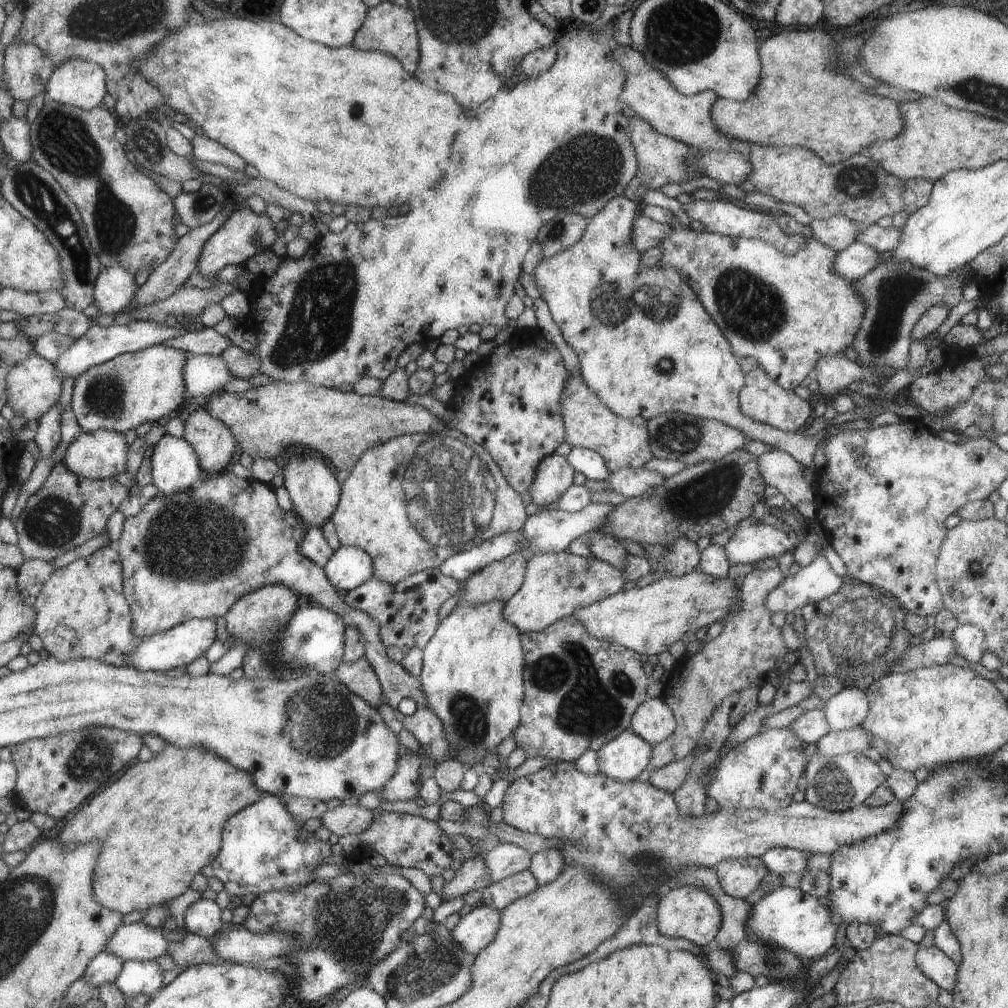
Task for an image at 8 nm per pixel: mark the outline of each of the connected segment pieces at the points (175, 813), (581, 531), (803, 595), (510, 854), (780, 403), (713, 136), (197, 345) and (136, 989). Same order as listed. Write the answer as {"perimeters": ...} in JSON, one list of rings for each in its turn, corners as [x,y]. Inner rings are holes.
{"perimeters":[[[[166,743],[161,752],[152,753],[148,761],[131,764],[125,770],[125,776],[95,793],[64,826],[59,840],[66,847],[103,840],[105,854],[101,854],[94,876],[96,901],[121,914],[129,914],[132,910],[146,911],[183,894],[200,870],[216,860],[228,818],[261,797],[262,793],[247,771],[239,770],[213,751]]],[[[590,502],[587,506],[574,513],[568,513],[559,509],[549,509],[548,507],[543,507],[540,510],[537,509],[535,513],[528,515],[527,520],[521,528],[524,532],[526,548],[517,552],[521,553],[526,560],[529,560],[534,554],[540,552],[565,551],[571,540],[585,536],[590,531],[601,527],[607,520],[608,514],[613,510],[613,507],[611,503]]],[[[823,555],[815,557],[795,575],[784,578],[765,597],[766,609],[786,613],[809,603],[829,600],[840,588],[843,580],[835,575]]],[[[499,843],[497,846],[491,846],[487,852],[483,853],[486,873],[490,880],[488,884],[493,884],[495,881],[508,877],[511,874],[528,869],[531,855],[530,852],[513,843]]],[[[742,357],[741,370],[744,373],[744,386],[740,390],[740,410],[749,418],[782,430],[786,433],[794,433],[807,422],[811,408],[807,401],[797,398],[791,390],[781,387],[753,357]]],[[[612,44],[612,59],[626,72],[626,81],[624,86],[620,90],[618,100],[625,106],[628,106],[633,110],[635,115],[640,116],[646,123],[649,123],[657,133],[674,138],[683,144],[694,147],[696,150],[714,150],[714,151],[730,151],[735,150],[739,153],[748,152],[751,148],[757,147],[755,144],[749,144],[741,139],[733,140],[725,133],[721,133],[717,130],[717,126],[714,125],[711,108],[716,102],[717,94],[712,90],[704,90],[700,93],[692,95],[682,95],[675,90],[672,83],[668,81],[668,78],[653,66],[649,65],[644,55],[637,51],[634,47],[626,47],[623,45]]],[[[213,327],[200,331],[187,331],[181,336],[162,342],[166,347],[187,351],[189,355],[220,356],[231,343],[225,335],[219,335]]],[[[126,960],[123,972],[116,978],[118,987],[124,995],[150,995],[154,990],[163,986],[161,981],[164,971],[155,961]]]]}

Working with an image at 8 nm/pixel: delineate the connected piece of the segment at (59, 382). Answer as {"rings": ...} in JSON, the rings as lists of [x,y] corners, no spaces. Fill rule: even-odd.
{"rings":[[[33,354],[27,361],[20,362],[8,374],[8,406],[15,415],[22,416],[28,421],[39,421],[60,402],[63,394],[64,374],[56,367],[55,363]]]}

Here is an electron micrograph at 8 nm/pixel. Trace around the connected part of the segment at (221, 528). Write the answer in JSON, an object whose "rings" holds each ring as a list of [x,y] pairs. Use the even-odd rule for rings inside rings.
{"rings":[[[228,469],[226,472],[222,471],[219,476],[200,482],[196,490],[190,494],[173,498],[171,495],[155,495],[143,503],[135,516],[124,517],[122,533],[116,547],[124,564],[124,591],[131,606],[133,634],[137,638],[146,638],[191,619],[216,618],[227,613],[235,602],[255,589],[265,585],[285,585],[298,596],[303,594],[319,606],[340,615],[345,627],[355,627],[360,632],[361,642],[365,646],[365,658],[382,688],[382,702],[392,708],[402,728],[413,734],[425,751],[425,757],[430,758],[434,766],[451,757],[452,746],[445,738],[441,721],[426,703],[419,677],[414,677],[400,662],[394,663],[388,657],[386,648],[379,640],[379,625],[367,613],[349,608],[342,594],[328,581],[324,569],[299,552],[299,540],[303,534],[301,524],[291,512],[283,512],[277,506],[275,494],[269,485],[261,484],[257,479],[237,477]],[[407,697],[413,698],[416,702],[416,709],[411,715],[403,715],[397,709],[401,698]]]}

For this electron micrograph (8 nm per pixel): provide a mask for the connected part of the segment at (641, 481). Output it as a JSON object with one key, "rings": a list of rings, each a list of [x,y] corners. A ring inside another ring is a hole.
{"rings":[[[639,467],[619,469],[609,473],[605,482],[607,490],[619,492],[627,498],[639,496],[654,486],[660,485],[664,480],[661,473]]]}

